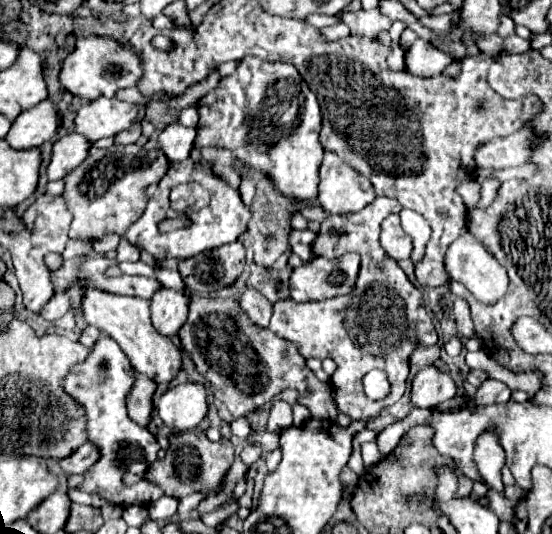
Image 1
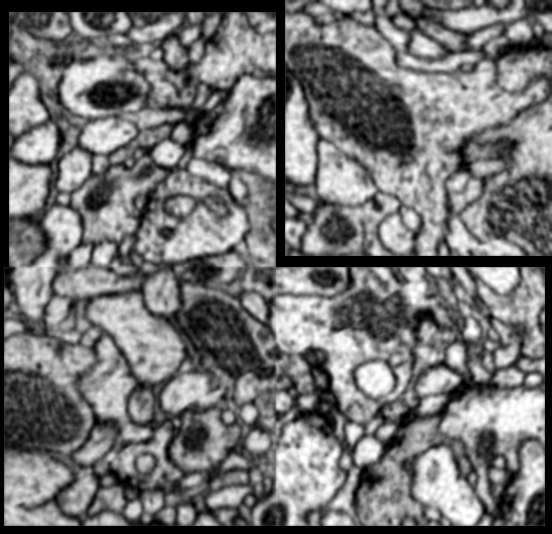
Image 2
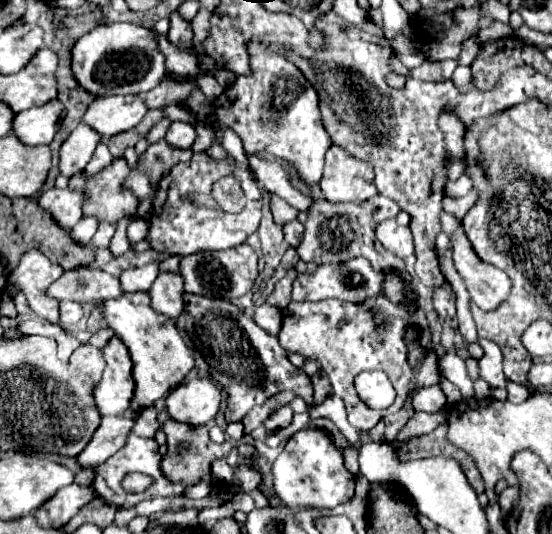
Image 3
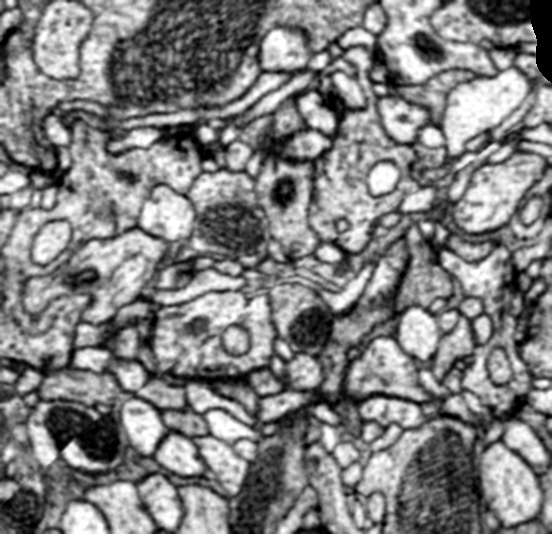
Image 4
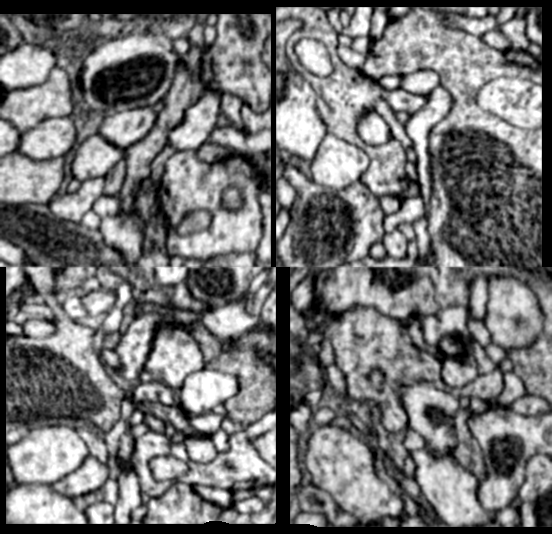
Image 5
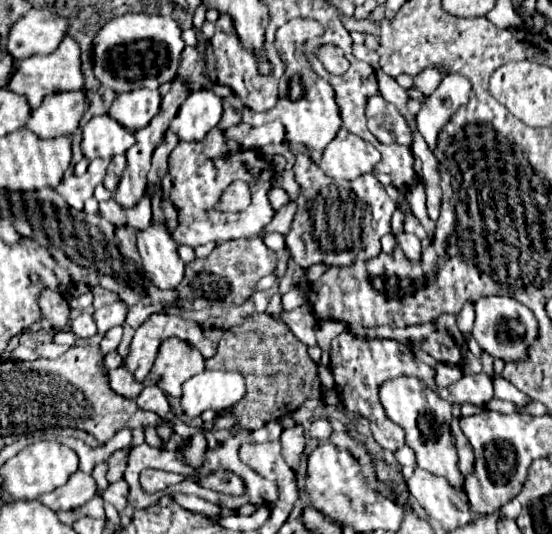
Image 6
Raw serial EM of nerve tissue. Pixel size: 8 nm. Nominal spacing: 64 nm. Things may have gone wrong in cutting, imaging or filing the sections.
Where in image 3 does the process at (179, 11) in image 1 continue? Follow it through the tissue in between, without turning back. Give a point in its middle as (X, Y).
(180, 32)

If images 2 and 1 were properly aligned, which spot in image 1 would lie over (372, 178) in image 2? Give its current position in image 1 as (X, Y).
(373, 182)

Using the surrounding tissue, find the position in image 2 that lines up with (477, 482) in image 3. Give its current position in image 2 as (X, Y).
(471, 465)

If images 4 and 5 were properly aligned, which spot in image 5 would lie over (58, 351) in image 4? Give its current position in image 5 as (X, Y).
(219, 76)

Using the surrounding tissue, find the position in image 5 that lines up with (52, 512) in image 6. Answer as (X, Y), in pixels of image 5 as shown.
(67, 495)

